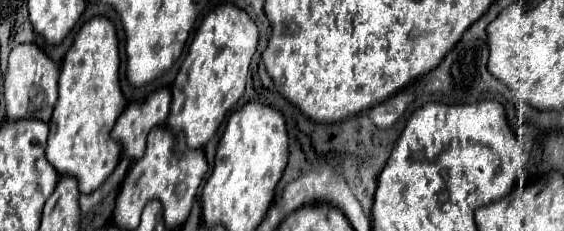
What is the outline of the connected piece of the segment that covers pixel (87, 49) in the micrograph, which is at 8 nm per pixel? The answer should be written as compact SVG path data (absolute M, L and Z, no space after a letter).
M95 16L81 26L61 64L59 98L47 138L47 160L59 174L73 174L81 186L81 194L95 192L119 162L121 144L111 138L111 128L123 108L125 98L119 88L117 32L113 22Z

